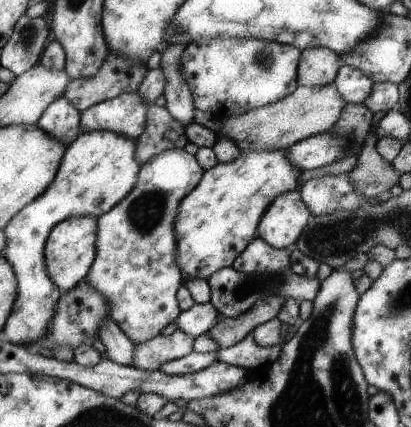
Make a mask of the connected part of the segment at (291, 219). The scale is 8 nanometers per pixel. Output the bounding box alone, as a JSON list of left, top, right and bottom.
[258,188,311,248]

